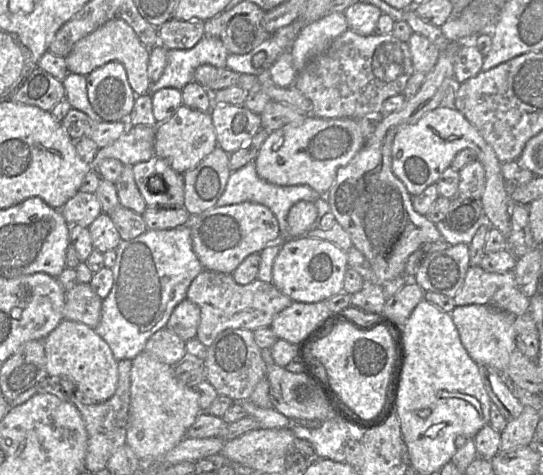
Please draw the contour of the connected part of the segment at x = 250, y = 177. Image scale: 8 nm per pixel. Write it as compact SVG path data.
M250 162L242 168L232 171L226 188L222 196L217 201L216 206L222 207L247 201L262 204L272 211L278 221L280 230L280 240L278 242L281 243L282 241L290 239L288 236L287 216L290 208L298 201L314 202L318 212L317 218L314 222L314 229L319 227L321 218L326 213L331 212L326 197L321 196L317 191L307 185L279 186L261 179L256 172L254 162Z

